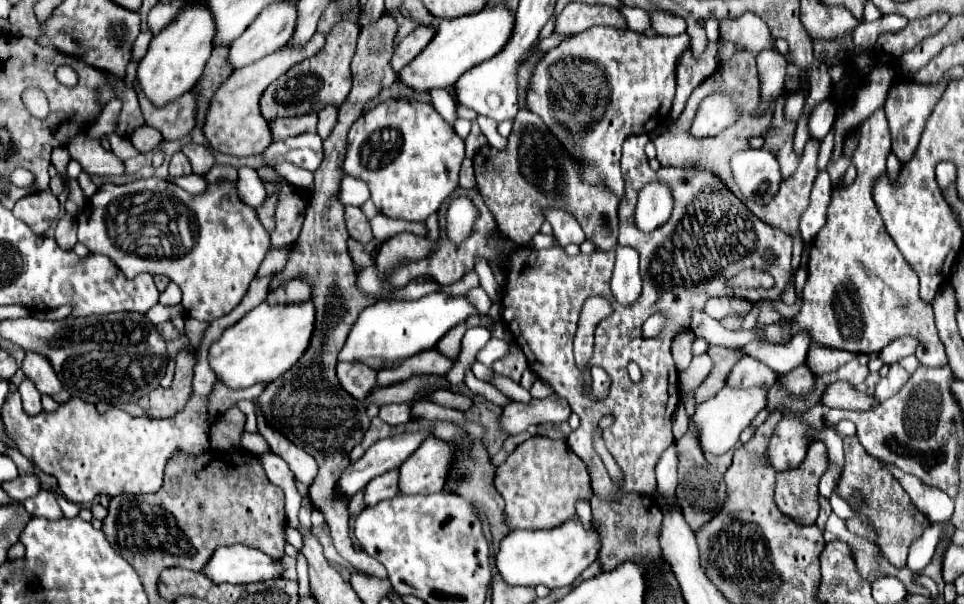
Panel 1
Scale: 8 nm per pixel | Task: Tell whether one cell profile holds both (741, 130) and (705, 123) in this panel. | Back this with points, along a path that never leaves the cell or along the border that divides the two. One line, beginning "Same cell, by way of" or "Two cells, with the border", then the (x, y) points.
Two cells, with the border (698, 105), (694, 120), (689, 126), (689, 134), (693, 138), (700, 140), (717, 135), (738, 121)

